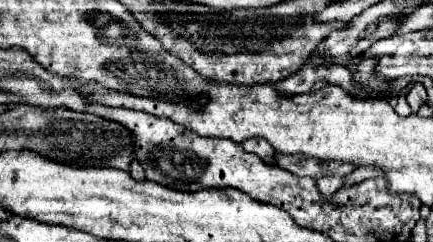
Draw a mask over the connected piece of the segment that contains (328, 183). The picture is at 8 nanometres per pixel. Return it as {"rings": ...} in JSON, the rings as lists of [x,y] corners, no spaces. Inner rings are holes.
{"rings":[[[325,176],[325,178],[319,178],[319,180],[317,180],[317,188],[319,188],[323,200],[329,200],[341,186],[343,186],[343,178]]]}

